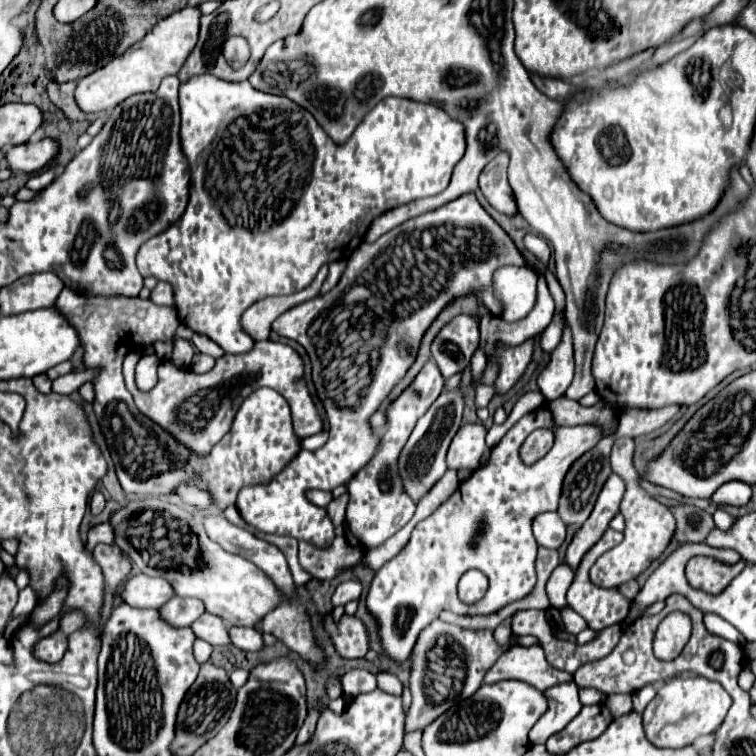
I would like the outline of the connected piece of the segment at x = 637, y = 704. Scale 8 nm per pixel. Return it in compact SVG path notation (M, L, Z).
M643 686L641 690L637 690L637 692L633 692L633 710L637 712L637 714L641 714L645 708L647 708L647 704L653 700L653 696L655 696L655 690L657 690L657 686Z

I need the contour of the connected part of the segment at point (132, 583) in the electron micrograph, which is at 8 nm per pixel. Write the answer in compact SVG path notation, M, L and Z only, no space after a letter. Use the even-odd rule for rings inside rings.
M137 574L125 582L125 586L121 588L121 596L123 602L135 608L161 608L161 604L169 602L175 592L165 578Z

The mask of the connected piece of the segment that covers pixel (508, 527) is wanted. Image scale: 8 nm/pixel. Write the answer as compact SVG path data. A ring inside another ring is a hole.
M537 408L521 418L499 446L491 450L483 468L477 468L429 518L421 520L407 546L377 570L367 596L367 608L377 618L383 650L393 660L407 660L421 630L437 620L443 610L461 616L493 614L503 606L525 598L533 590L533 584L537 582L537 542L531 534L531 520L539 512L557 510L567 470L603 438L603 430L595 424L555 428L555 444L549 454L529 466L521 460L519 448L533 430L543 426L553 426L548 408ZM479 520L487 522L485 534L477 540L477 546L471 548L471 536L477 530ZM469 568L481 570L491 584L487 594L473 606L465 606L457 598L457 578Z

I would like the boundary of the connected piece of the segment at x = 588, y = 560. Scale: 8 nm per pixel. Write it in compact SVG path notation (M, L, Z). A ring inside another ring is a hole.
M607 530L603 534L603 538L585 554L585 558L581 560L577 572L575 572L575 580L571 584L571 588L567 590L567 604L585 618L587 626L593 628L593 630L599 630L599 628L605 628L607 624L615 624L615 622L623 622L629 614L629 608L631 608L631 600L627 600L625 596L621 596L619 588L597 588L591 580L589 580L589 568L593 566L593 560L597 560L601 554L605 554L611 546L619 544L623 540L623 534L621 532L615 532L615 530Z

